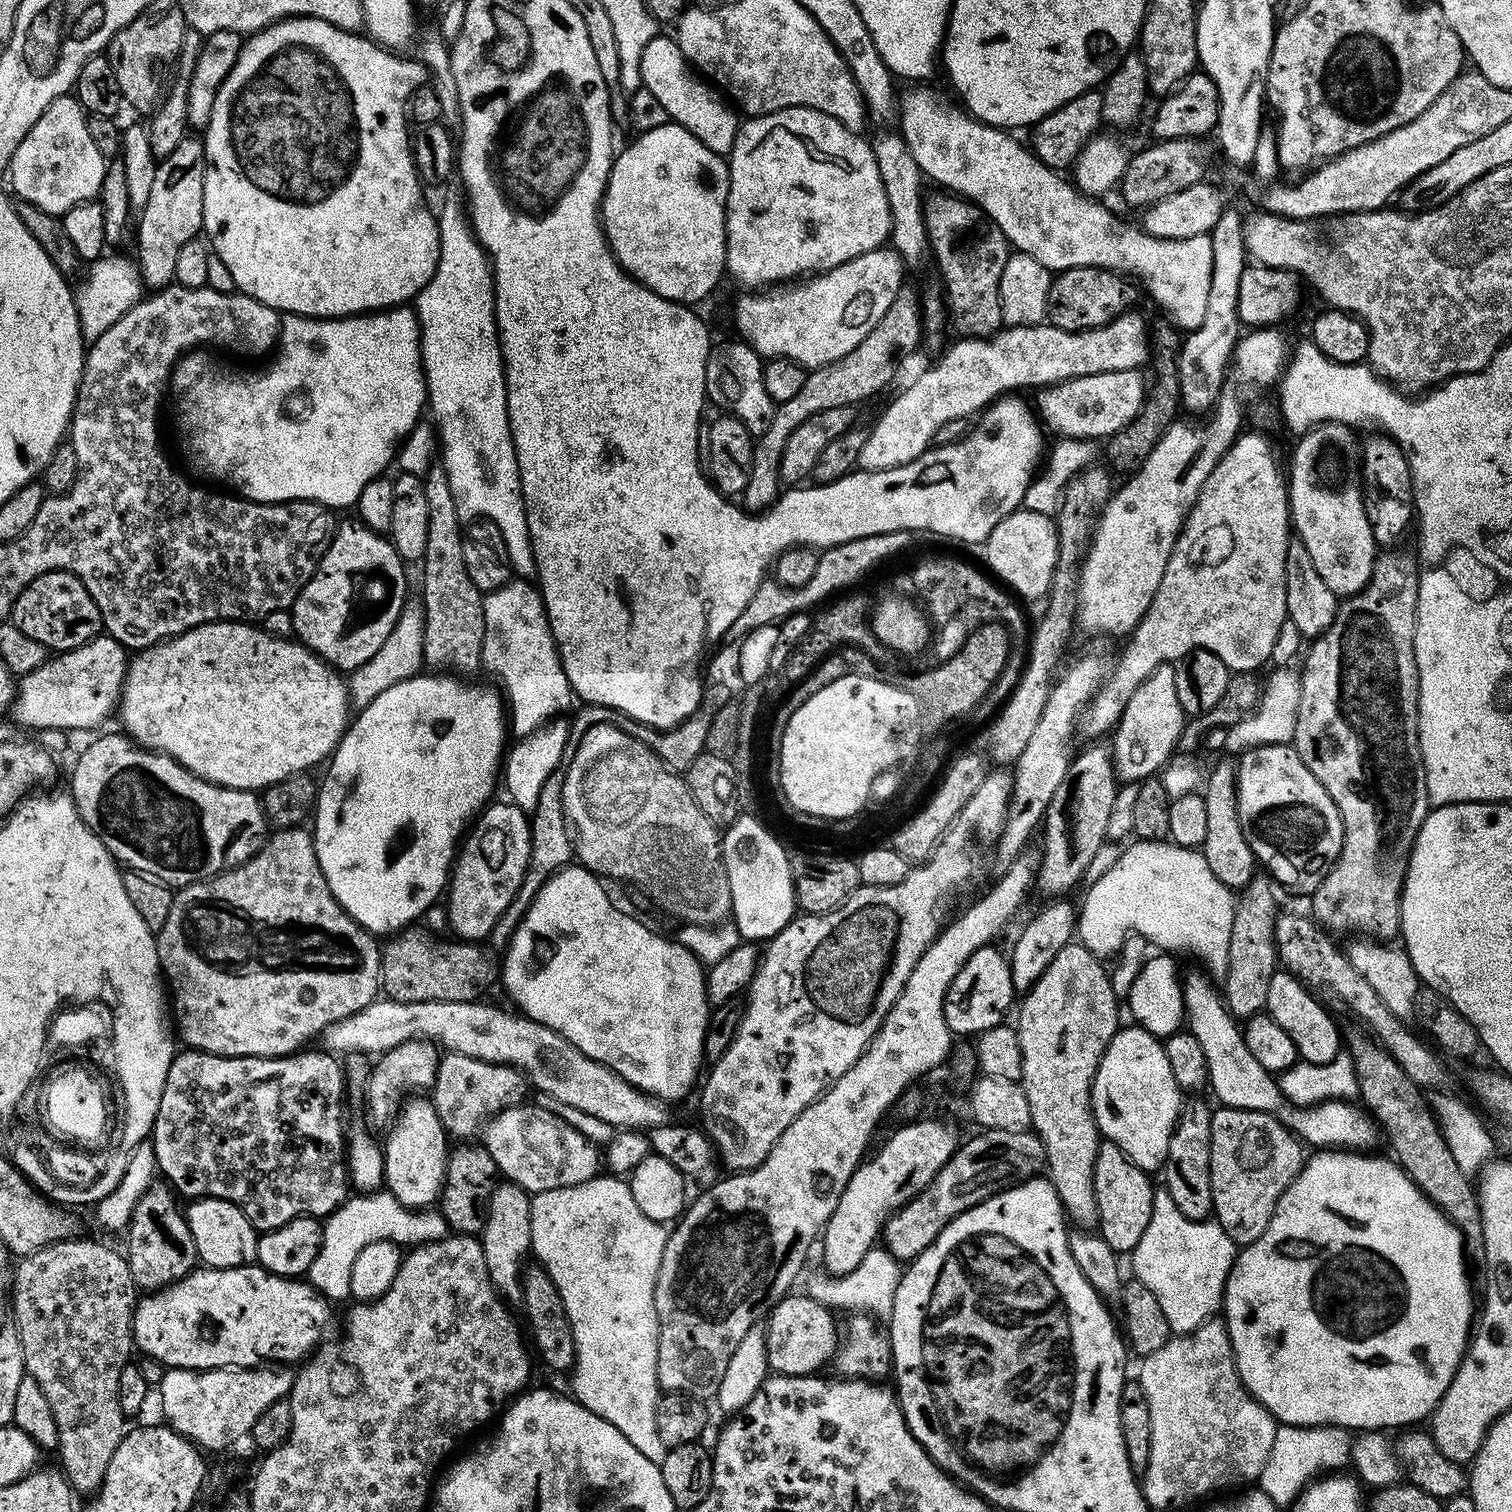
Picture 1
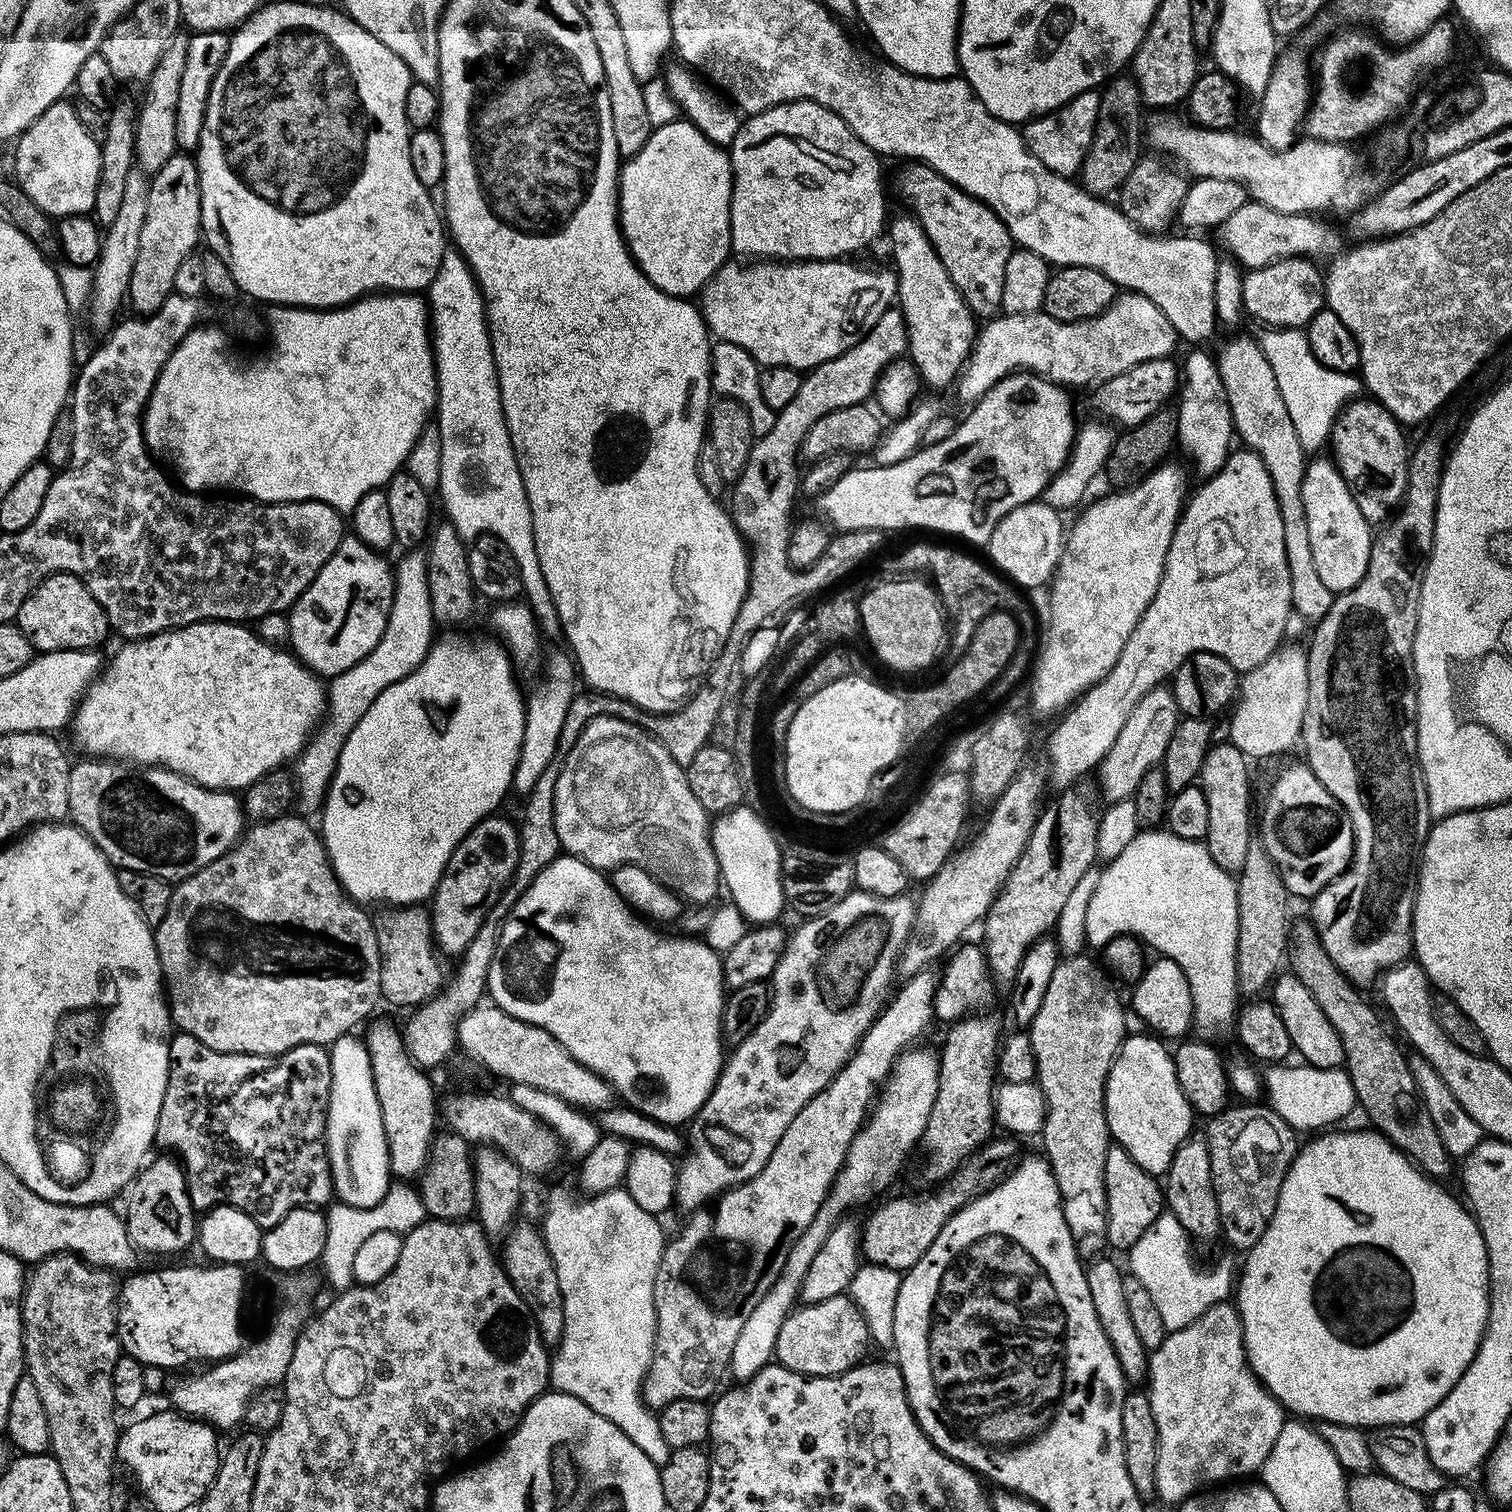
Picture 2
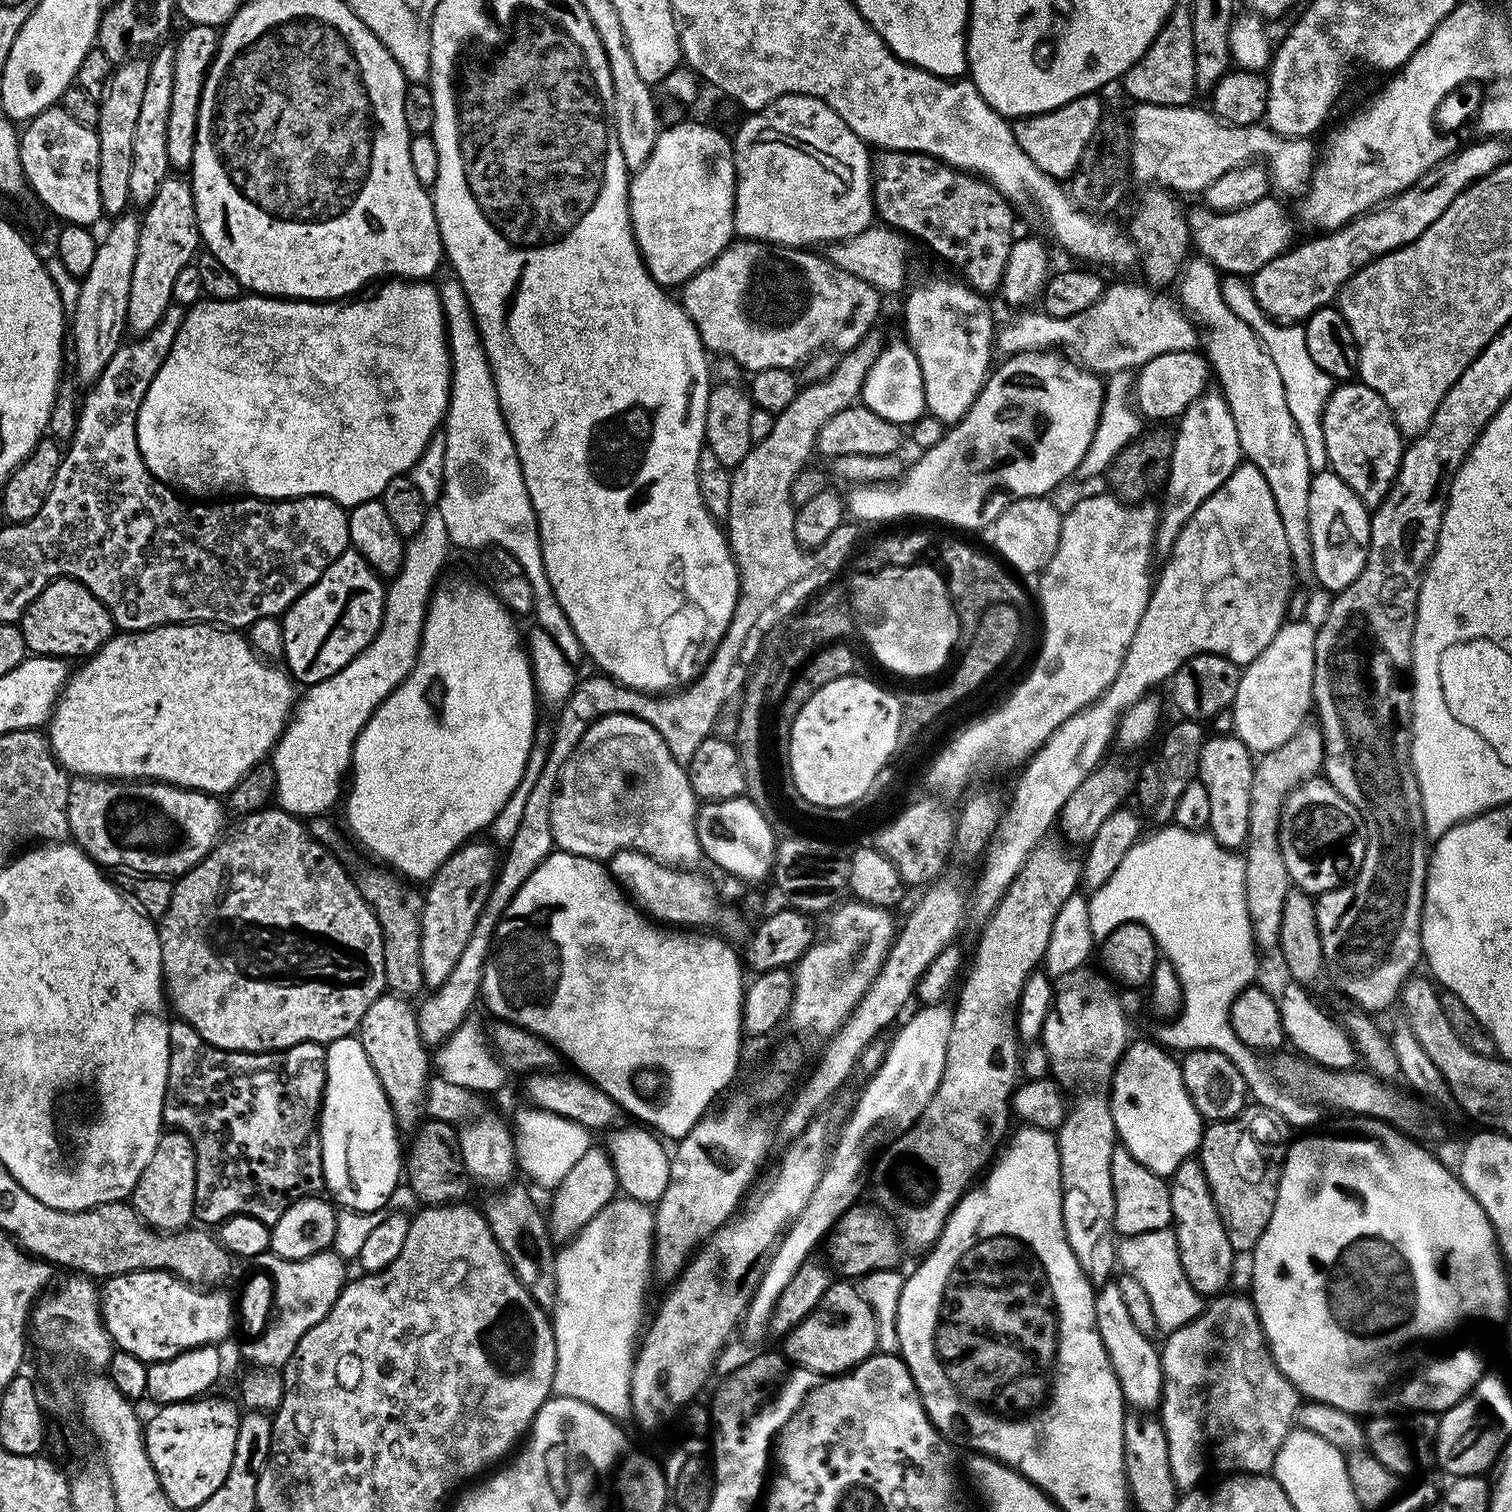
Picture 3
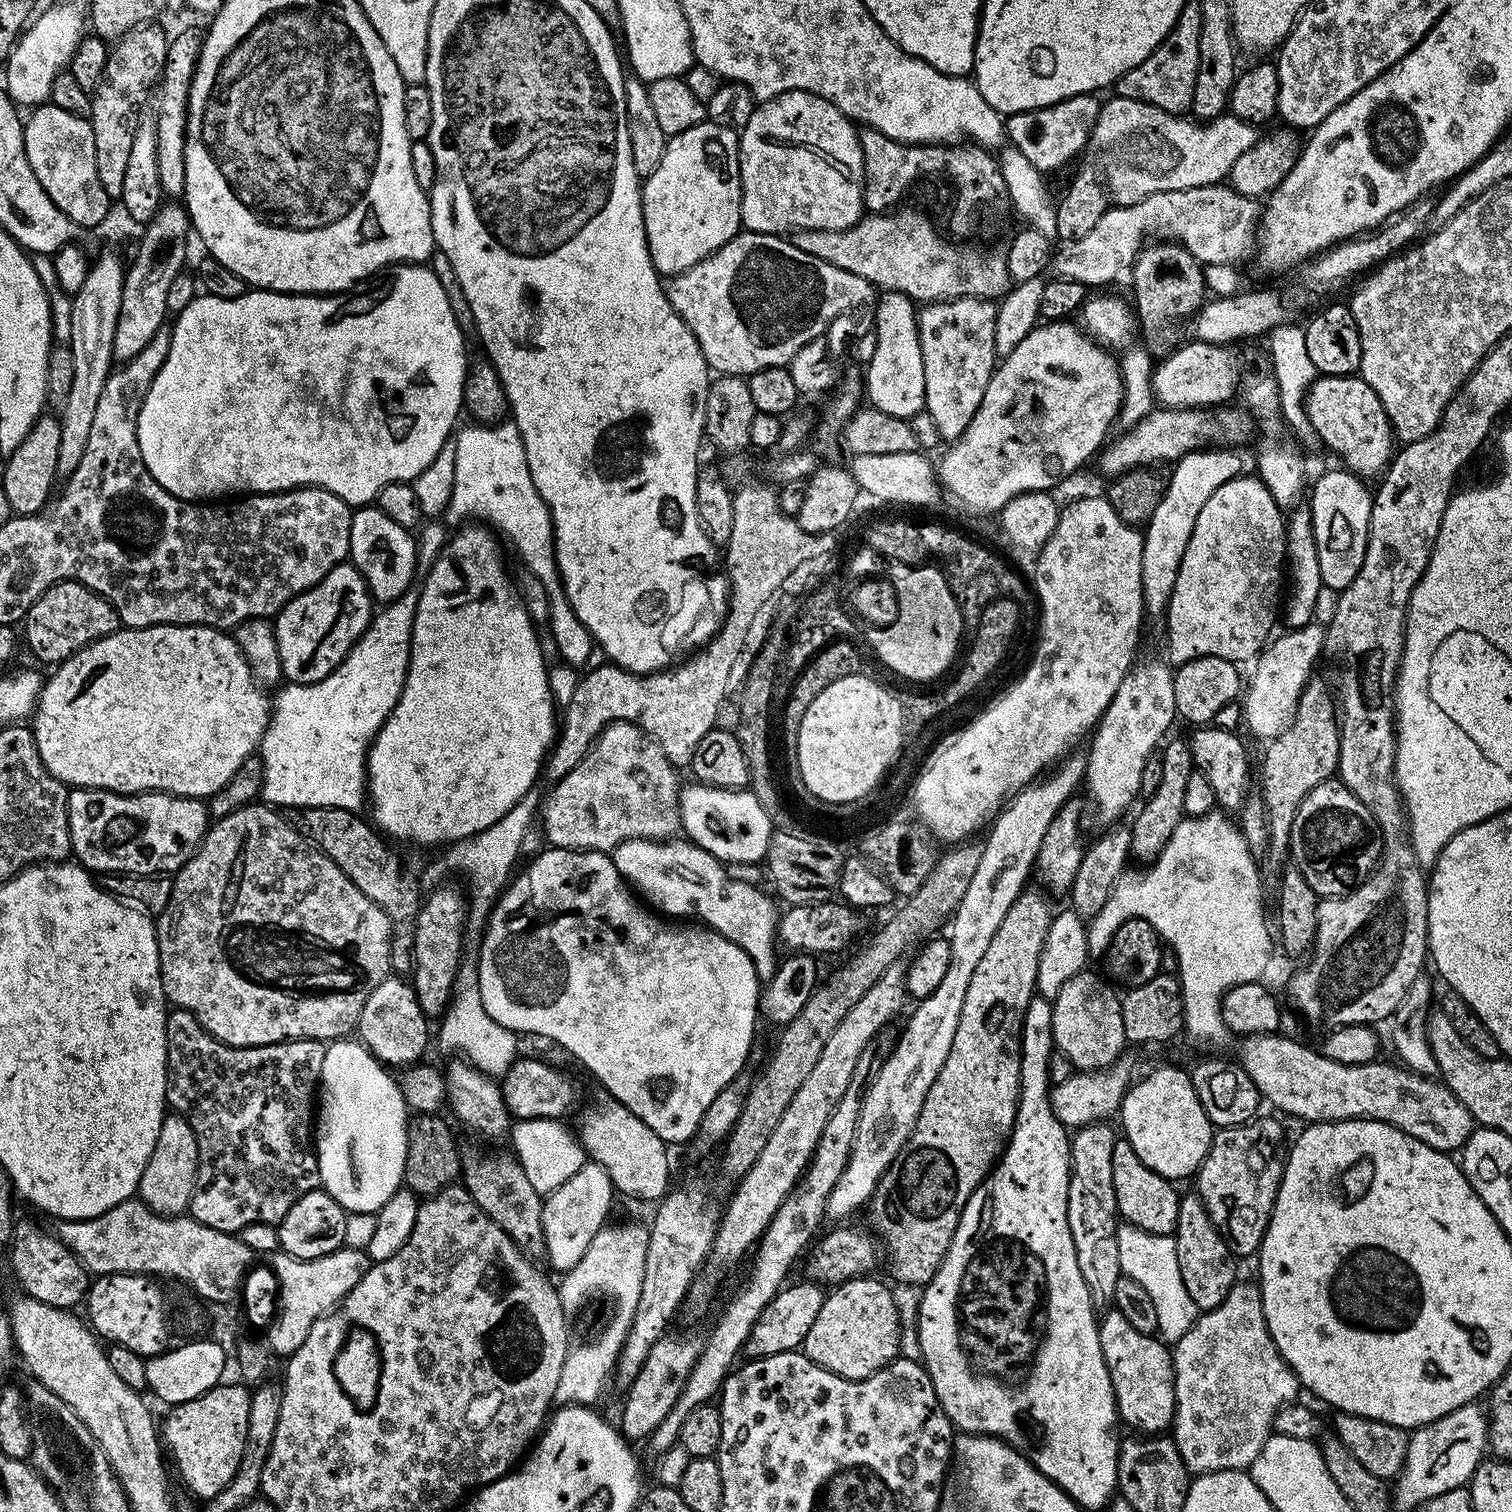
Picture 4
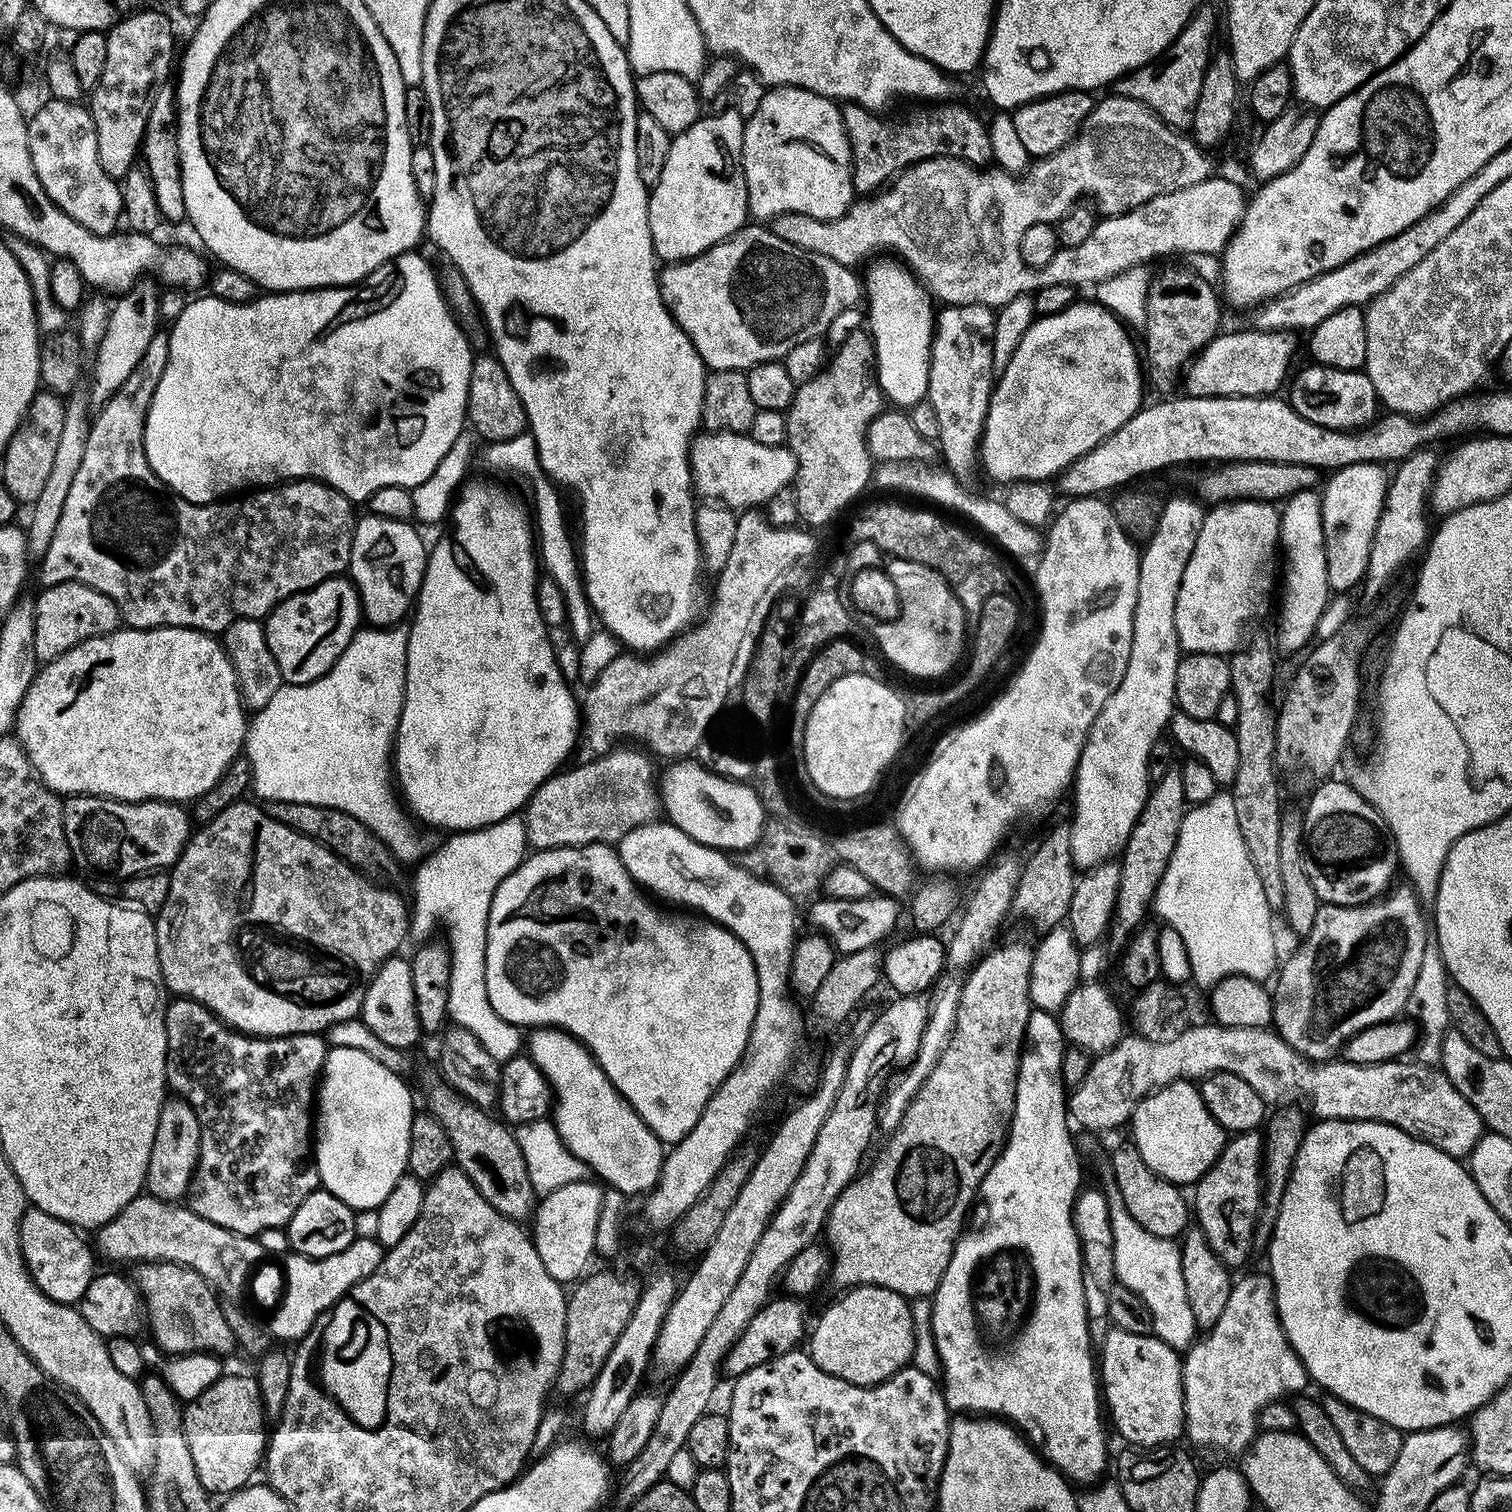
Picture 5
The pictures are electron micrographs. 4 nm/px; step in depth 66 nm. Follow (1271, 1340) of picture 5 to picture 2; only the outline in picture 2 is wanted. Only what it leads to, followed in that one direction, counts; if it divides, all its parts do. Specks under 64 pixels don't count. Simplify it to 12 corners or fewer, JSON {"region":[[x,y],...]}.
{"region":[[1232,1302],[1151,1349],[1155,1495],[1259,1473],[1286,1410]]}

